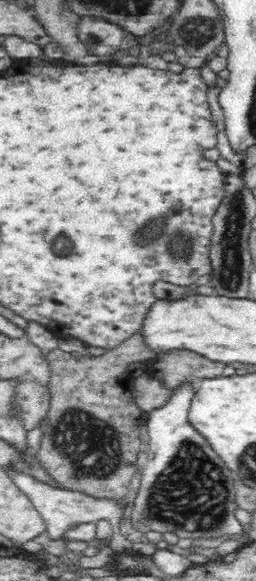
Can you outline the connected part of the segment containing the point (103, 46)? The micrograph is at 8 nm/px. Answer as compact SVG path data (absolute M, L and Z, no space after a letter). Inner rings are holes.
M81 17L78 23L78 37L85 43L85 48L95 56L105 56L105 54L115 54L121 46L123 40L121 28L115 24L109 24L105 19L95 17Z

